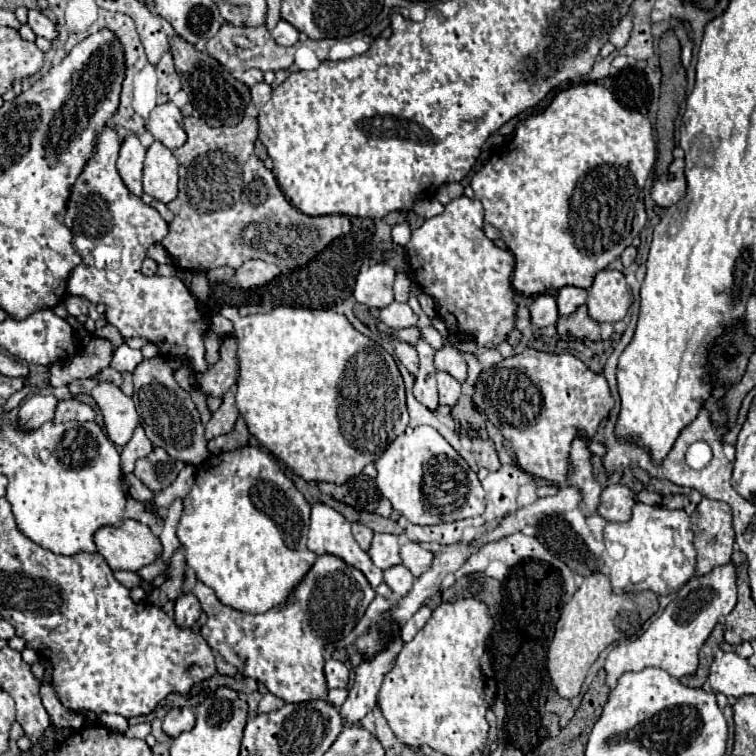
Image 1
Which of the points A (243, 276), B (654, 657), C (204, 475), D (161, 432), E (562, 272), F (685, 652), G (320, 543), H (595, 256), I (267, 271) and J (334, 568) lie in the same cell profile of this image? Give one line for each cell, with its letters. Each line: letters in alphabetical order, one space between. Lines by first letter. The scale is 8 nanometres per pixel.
A I
B F
C
D
E H
G
J

